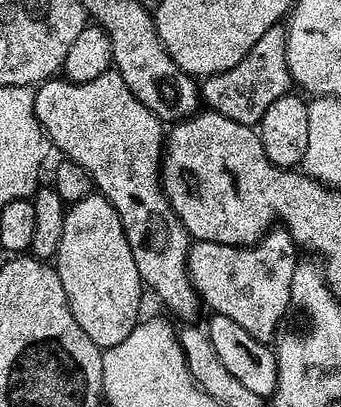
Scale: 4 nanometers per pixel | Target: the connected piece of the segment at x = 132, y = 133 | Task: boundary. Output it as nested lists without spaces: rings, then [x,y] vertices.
[[[109,70],[94,82],[76,84],[72,80],[53,78],[45,80],[35,89],[32,109],[44,135],[48,137],[51,147],[56,148],[67,159],[78,162],[82,170],[90,174],[93,185],[99,195],[104,196],[118,210],[118,218],[122,218],[122,230],[126,230],[126,242],[130,242],[130,254],[134,254],[134,262],[138,265],[138,274],[149,293],[152,292],[177,316],[180,322],[192,322],[202,309],[200,295],[188,277],[188,250],[190,237],[182,222],[174,214],[170,202],[164,193],[162,183],[162,157],[166,151],[165,125],[152,113],[122,82],[120,73]]]

